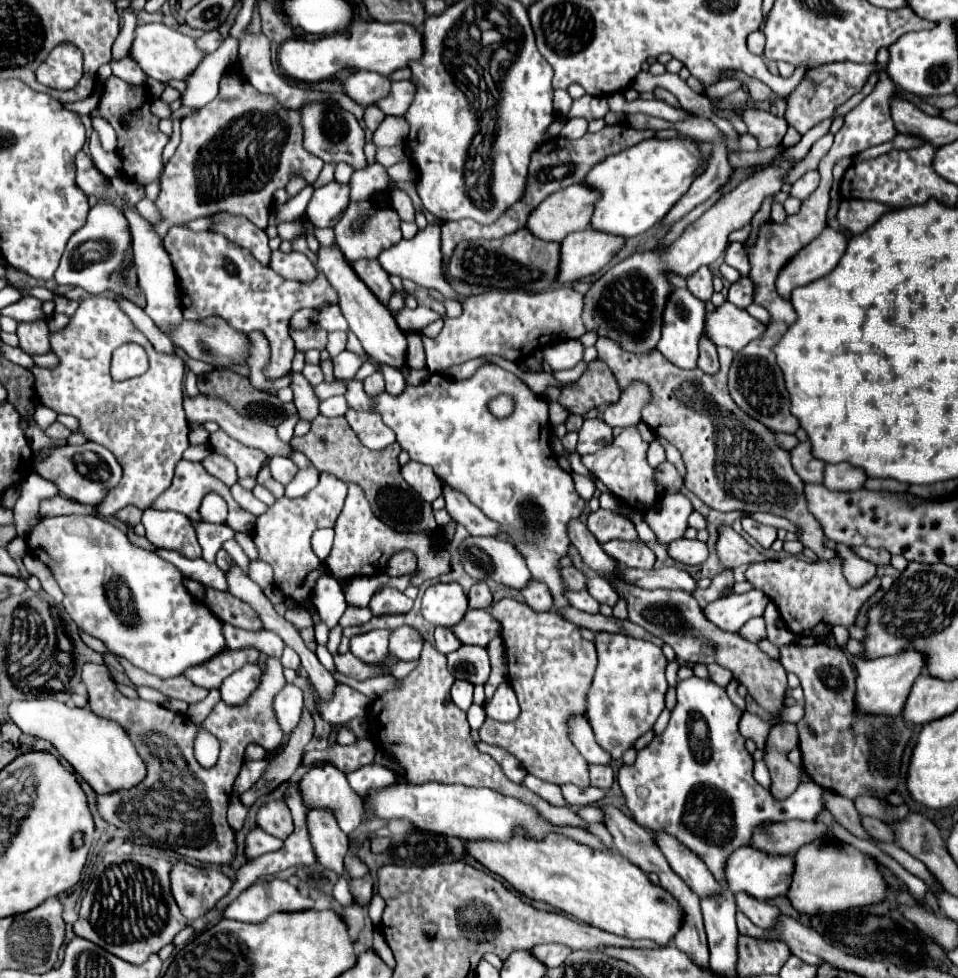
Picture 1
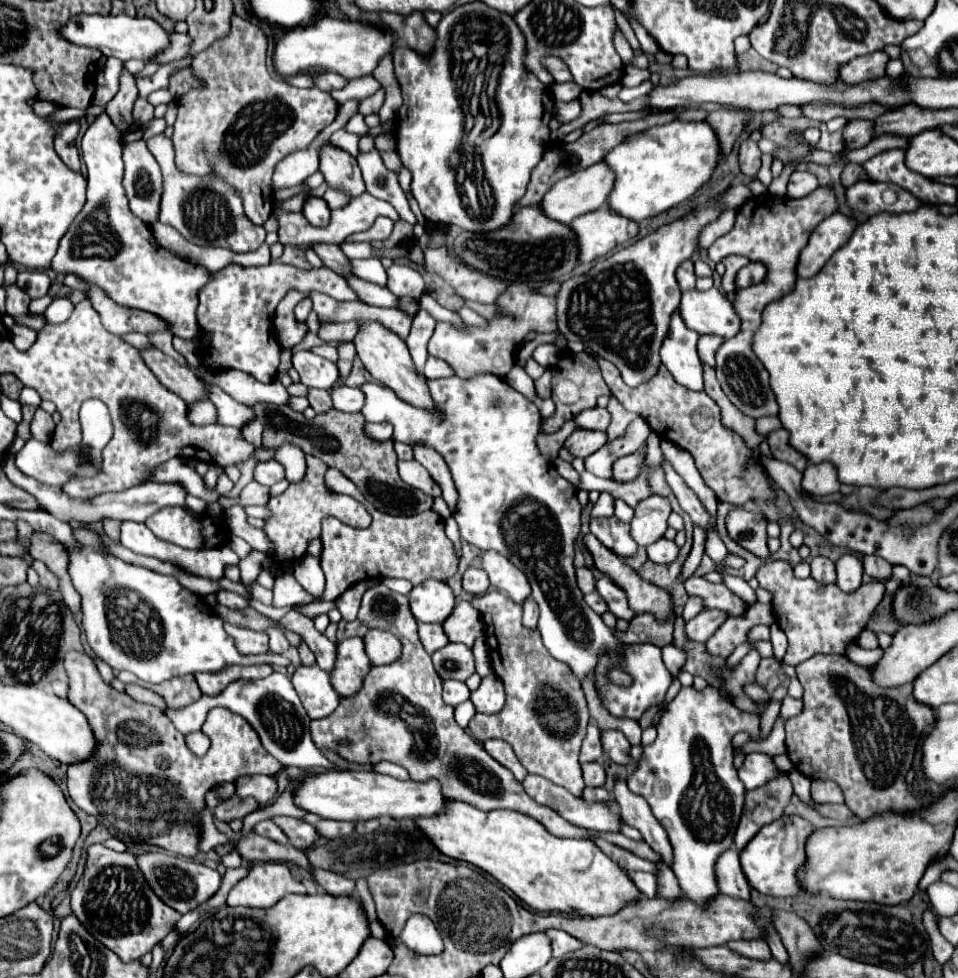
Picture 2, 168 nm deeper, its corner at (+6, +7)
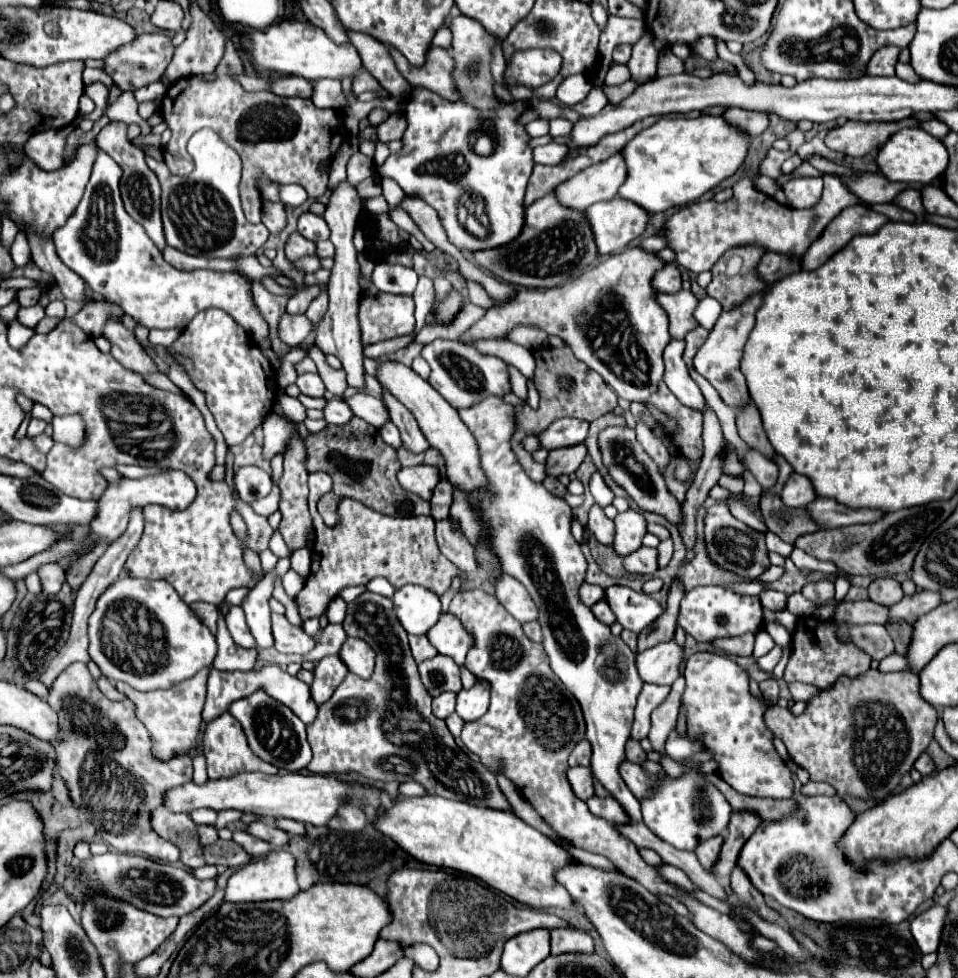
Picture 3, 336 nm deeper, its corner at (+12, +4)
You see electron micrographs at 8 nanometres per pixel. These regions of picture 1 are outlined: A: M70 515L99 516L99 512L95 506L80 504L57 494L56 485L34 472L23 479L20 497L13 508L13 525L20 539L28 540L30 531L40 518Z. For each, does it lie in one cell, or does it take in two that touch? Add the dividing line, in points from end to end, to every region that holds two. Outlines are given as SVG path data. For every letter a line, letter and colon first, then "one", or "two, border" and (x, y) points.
A: two, border (56, 494), (45, 497), (38, 504), (38, 513), (41, 517)

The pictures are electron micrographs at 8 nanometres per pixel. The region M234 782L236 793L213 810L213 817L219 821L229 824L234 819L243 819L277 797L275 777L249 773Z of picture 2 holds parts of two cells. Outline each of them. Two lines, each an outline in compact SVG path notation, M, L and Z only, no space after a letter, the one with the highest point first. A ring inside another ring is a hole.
M243 774L243 777L235 781L235 794L240 799L254 797L259 806L272 803L277 797L277 781L275 777L264 774Z
M235 793L232 794L228 800L218 805L213 810L213 817L219 821L224 821L225 823L230 823L234 819L243 819L251 812L254 812L259 808L259 804L254 797L246 797L240 799Z

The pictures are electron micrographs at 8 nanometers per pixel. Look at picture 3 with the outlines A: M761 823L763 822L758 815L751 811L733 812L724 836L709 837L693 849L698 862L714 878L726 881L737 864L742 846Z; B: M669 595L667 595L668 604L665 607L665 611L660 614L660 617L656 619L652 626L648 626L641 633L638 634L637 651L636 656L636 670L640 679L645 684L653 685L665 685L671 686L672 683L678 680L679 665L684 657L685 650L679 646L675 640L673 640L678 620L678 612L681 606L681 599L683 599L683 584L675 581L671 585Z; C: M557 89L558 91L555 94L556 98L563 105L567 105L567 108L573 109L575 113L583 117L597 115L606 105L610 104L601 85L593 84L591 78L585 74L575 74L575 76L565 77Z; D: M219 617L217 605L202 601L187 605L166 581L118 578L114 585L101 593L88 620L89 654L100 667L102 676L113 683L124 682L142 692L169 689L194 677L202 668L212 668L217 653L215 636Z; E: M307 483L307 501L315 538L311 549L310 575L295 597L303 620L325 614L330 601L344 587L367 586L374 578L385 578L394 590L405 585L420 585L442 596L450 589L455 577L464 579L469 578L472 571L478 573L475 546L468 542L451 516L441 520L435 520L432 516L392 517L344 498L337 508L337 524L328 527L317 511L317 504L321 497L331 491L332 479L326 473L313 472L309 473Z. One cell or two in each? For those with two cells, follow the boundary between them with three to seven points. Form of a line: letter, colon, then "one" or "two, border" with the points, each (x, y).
A: two, border (724, 836), (718, 858), (711, 871)
B: two, border (672, 640), (659, 642), (639, 652)
C: two, border (593, 84), (581, 101), (568, 107)
D: two, border (189, 605), (195, 616), (214, 636)
E: two, border (435, 520), (434, 537), (437, 547), (463, 573), (464, 577)

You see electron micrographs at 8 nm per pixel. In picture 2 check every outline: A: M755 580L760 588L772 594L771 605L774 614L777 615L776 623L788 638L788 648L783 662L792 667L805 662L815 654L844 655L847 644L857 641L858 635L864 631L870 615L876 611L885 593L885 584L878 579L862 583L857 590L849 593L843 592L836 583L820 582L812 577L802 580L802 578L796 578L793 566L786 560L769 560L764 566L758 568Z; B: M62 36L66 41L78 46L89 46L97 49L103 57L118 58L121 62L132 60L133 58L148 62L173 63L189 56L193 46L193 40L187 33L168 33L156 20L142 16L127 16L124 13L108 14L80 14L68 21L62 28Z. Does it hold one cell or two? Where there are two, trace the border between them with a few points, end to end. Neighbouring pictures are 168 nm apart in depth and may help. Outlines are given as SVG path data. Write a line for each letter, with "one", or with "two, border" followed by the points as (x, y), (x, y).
A: one
B: two, border (170, 33), (169, 45), (149, 61)

